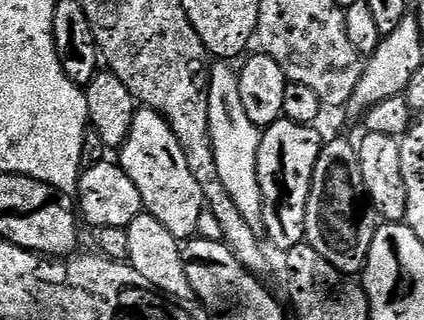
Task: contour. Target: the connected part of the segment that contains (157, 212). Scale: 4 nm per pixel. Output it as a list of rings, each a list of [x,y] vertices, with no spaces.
[[[137,107],[132,114],[128,136],[120,145],[118,155],[121,170],[128,175],[140,195],[143,211],[158,222],[162,222],[162,226],[166,226],[166,230],[175,236],[177,241],[183,242],[189,239],[196,232],[196,223],[202,211],[202,194],[196,185],[196,179],[190,174],[188,157],[180,147],[180,140],[172,133],[172,127],[168,125],[167,120],[152,108]]]

